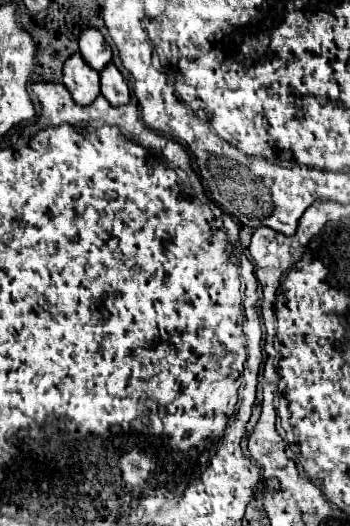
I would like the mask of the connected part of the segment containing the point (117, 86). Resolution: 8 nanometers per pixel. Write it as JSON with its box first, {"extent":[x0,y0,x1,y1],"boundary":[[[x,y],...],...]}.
{"extent":[100,62,130,106],"boundary":[[[112,62],[100,72],[100,94],[112,106],[122,106],[130,102],[130,90],[126,86],[126,80]]]}

